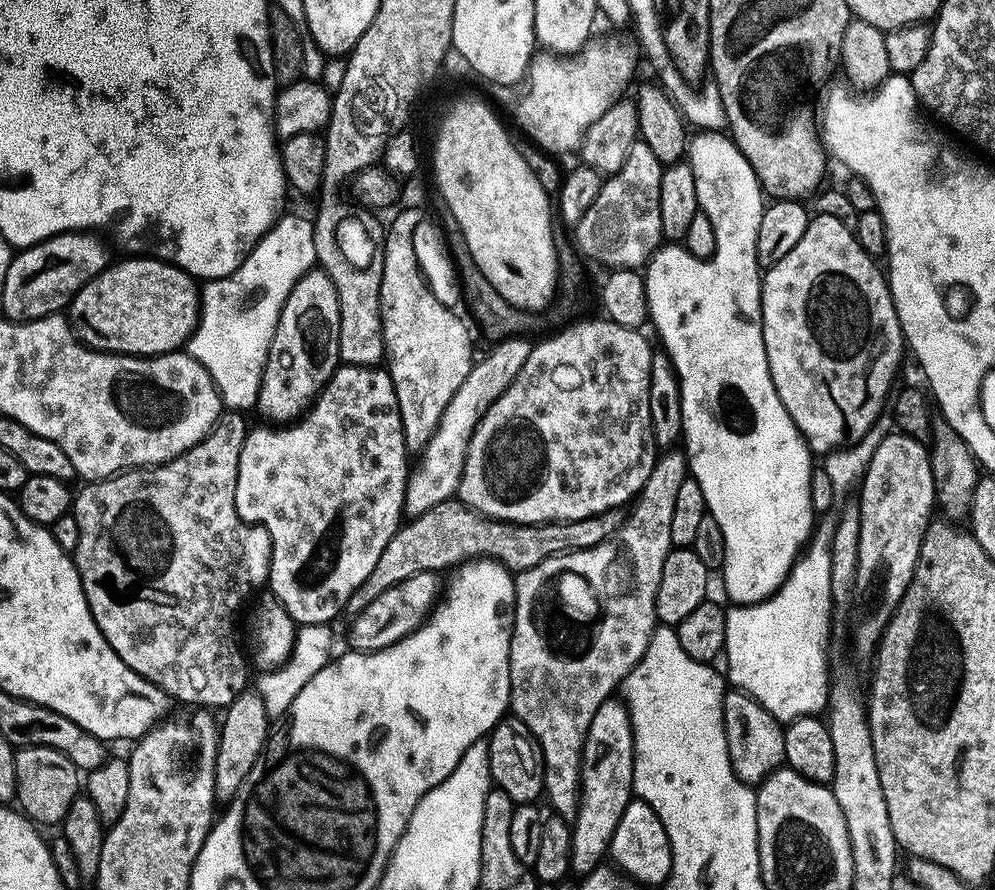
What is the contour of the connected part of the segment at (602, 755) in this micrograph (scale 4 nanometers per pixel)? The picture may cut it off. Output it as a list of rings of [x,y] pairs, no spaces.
[[[609,698],[598,706],[594,718],[588,727],[584,739],[584,751],[580,754],[580,787],[578,803],[571,821],[572,849],[570,851],[570,868],[573,873],[587,874],[601,867],[603,856],[610,852],[612,835],[626,810],[629,800],[633,799],[632,790],[632,754],[634,741],[632,738],[632,720],[628,717],[627,707],[619,699]]]

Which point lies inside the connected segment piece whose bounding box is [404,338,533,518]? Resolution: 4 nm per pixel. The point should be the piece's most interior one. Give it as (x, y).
(436, 477)

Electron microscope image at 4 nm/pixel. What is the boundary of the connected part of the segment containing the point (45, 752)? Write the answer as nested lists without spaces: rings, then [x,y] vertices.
[[[22,748],[16,752],[16,795],[19,811],[33,824],[63,825],[72,803],[82,792],[82,773],[79,768],[53,748]]]

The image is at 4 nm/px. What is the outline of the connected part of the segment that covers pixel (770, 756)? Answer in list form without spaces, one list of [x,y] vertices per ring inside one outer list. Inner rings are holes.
[[[743,690],[723,693],[722,723],[724,737],[728,747],[728,760],[732,769],[743,784],[759,786],[768,779],[771,772],[776,771],[785,763],[784,759],[784,728],[781,721],[770,714],[756,699]]]

